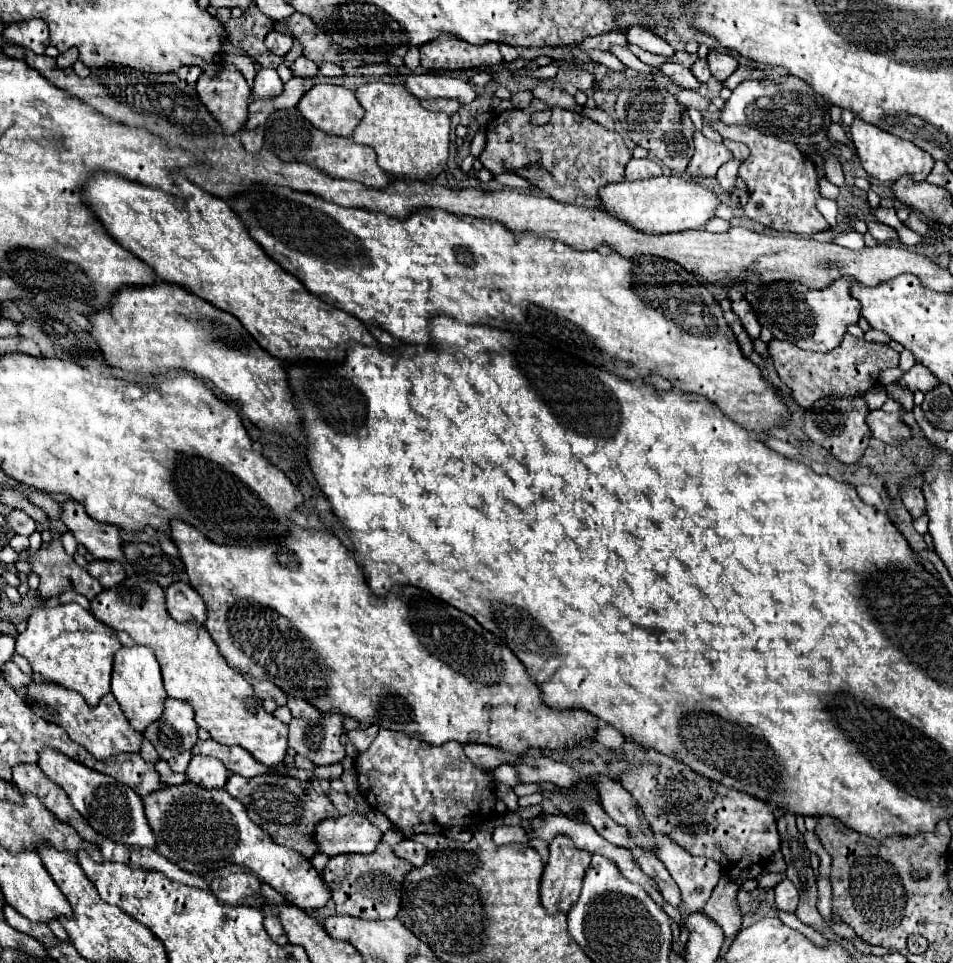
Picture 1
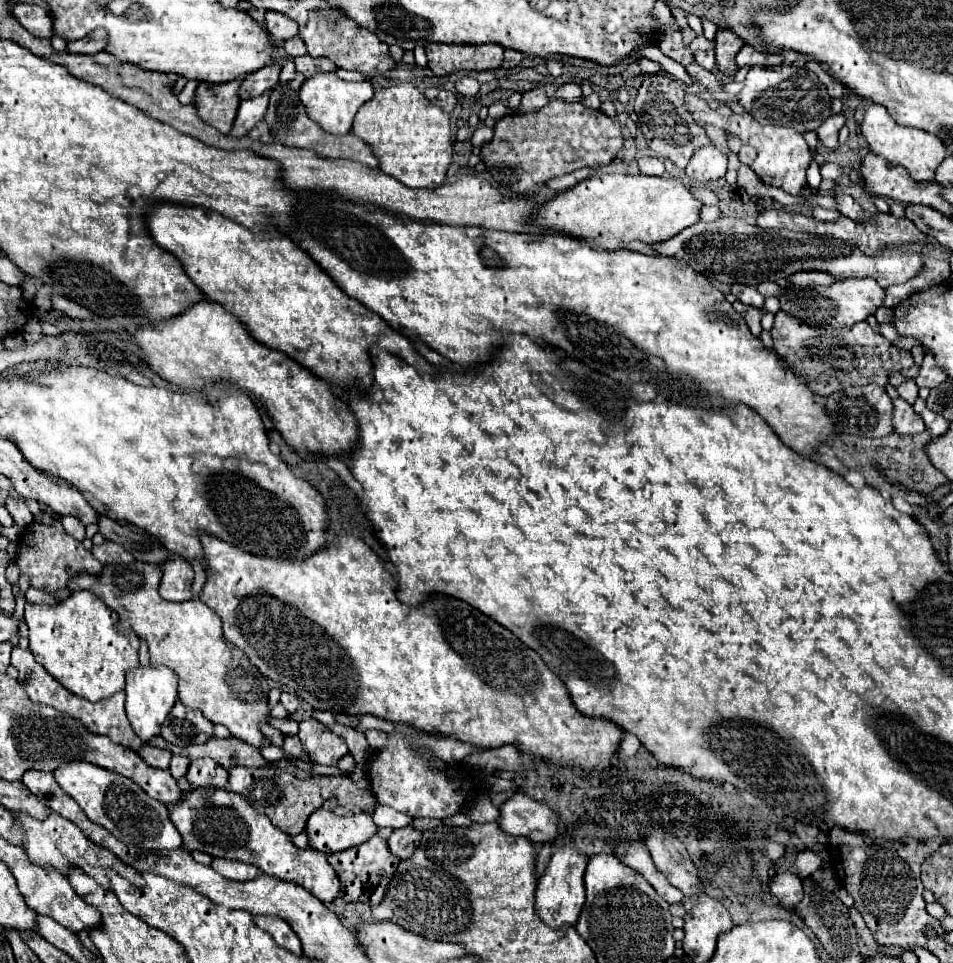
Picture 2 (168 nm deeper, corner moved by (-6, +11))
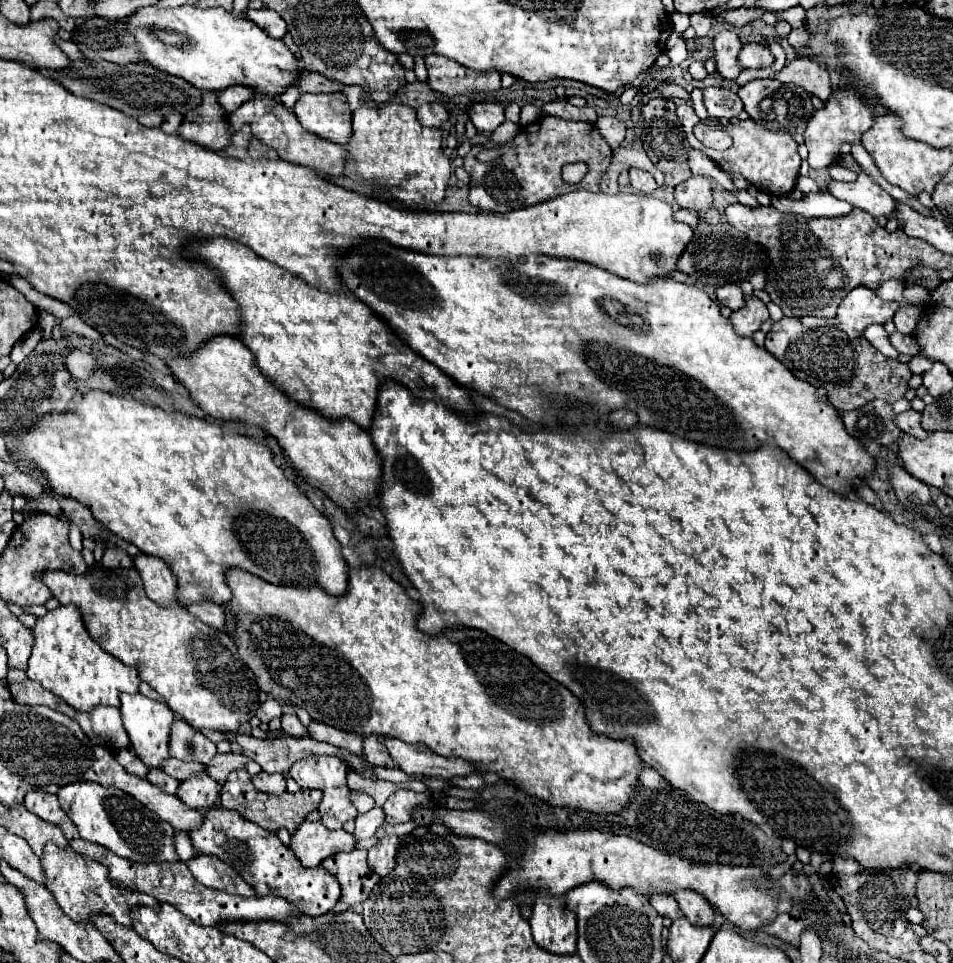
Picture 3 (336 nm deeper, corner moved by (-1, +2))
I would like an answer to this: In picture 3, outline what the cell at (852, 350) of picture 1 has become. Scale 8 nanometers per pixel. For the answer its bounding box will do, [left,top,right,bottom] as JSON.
[766,318,912,410]

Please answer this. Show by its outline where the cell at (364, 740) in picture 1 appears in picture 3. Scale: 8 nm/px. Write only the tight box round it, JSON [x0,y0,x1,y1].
[364,736,394,768]

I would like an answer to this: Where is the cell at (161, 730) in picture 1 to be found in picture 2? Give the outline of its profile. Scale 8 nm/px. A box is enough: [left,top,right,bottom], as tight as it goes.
[161,701,213,747]

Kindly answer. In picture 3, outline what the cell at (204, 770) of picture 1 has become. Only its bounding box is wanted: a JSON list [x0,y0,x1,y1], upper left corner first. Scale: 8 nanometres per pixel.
[178,774,220,810]

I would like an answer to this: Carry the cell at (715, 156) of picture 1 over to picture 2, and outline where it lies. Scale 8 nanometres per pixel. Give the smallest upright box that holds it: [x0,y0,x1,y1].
[685,143,727,183]

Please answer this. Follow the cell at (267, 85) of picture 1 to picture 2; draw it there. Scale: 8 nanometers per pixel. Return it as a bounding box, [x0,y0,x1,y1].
[241,65,281,99]

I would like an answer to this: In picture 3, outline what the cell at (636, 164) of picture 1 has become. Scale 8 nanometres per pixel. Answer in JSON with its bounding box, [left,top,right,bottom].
[630,168,656,194]

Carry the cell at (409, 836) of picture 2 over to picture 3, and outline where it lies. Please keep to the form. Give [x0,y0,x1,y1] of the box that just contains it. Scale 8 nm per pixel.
[368,836,402,876]

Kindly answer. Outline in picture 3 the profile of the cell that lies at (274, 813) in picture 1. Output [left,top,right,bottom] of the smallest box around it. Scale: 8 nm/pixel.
[220,768,322,834]

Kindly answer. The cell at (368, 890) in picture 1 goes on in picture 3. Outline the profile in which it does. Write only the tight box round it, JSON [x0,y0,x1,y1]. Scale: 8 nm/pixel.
[322,850,380,906]

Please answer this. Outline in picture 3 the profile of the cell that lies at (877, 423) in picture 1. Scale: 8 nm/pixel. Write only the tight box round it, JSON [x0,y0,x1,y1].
[894,410,928,438]

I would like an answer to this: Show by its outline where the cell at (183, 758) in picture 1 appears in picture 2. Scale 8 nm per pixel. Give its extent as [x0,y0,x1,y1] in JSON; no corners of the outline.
[169,755,189,779]

